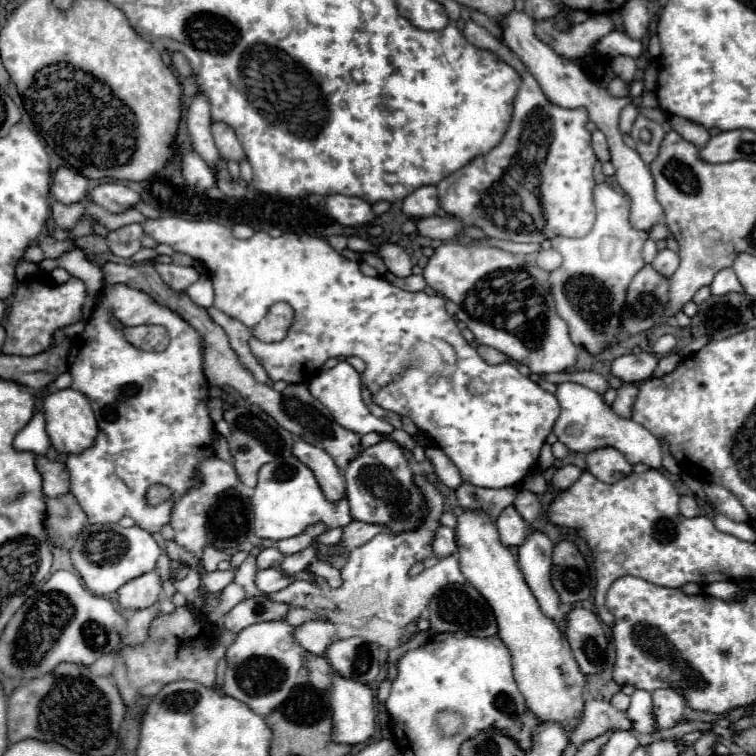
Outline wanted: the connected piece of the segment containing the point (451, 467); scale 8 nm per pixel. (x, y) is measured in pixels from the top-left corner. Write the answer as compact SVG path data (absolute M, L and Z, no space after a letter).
M426 447L424 451L426 451L426 457L434 463L434 469L436 469L438 479L440 479L446 487L456 489L456 487L462 483L462 477L460 477L460 473L458 473L456 465L446 457L446 453L444 453L442 449L438 449L438 447Z

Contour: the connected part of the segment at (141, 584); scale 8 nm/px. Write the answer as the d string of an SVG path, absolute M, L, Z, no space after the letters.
M150 571L122 585L118 589L118 595L120 595L118 601L126 611L136 611L136 609L146 609L154 605L160 593L162 593L160 575L156 571Z

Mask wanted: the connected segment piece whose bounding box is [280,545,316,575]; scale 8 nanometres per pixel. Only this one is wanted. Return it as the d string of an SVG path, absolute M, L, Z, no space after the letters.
M310 545L310 547L306 547L306 549L302 549L302 551L294 553L294 555L288 555L288 557L284 559L284 563L280 565L280 571L286 573L286 575L296 575L298 571L304 571L306 565L308 565L314 557L316 557L316 549Z

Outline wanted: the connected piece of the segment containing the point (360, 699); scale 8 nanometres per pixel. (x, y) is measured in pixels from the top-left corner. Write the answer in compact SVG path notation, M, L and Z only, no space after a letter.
M334 673L332 689L330 689L330 705L332 705L332 739L336 743L360 745L360 743L366 743L376 733L374 691L368 685L352 679L344 679Z

